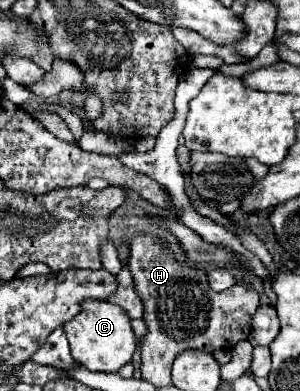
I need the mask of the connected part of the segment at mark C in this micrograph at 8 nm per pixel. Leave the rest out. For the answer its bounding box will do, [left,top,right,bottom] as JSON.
[61,300,137,372]

